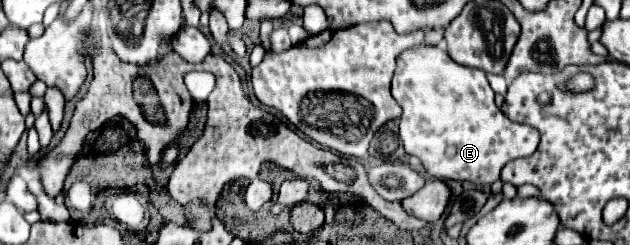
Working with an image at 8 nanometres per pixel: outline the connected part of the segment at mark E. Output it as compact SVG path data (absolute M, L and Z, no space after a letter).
M420 45L404 51L390 93L402 107L400 141L406 153L418 157L434 179L492 185L508 161L528 157L538 147L536 129L510 121L494 103L486 73L456 65L440 47Z

